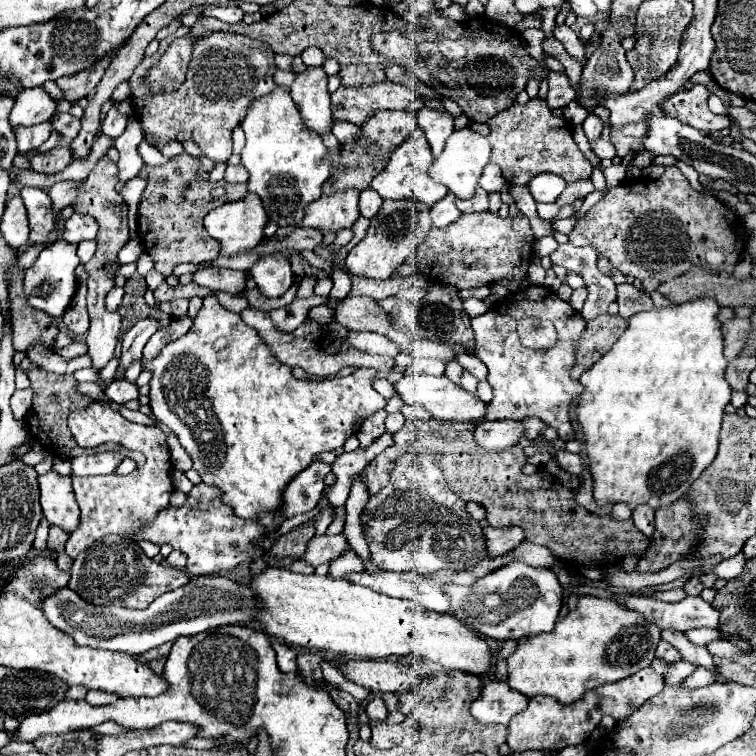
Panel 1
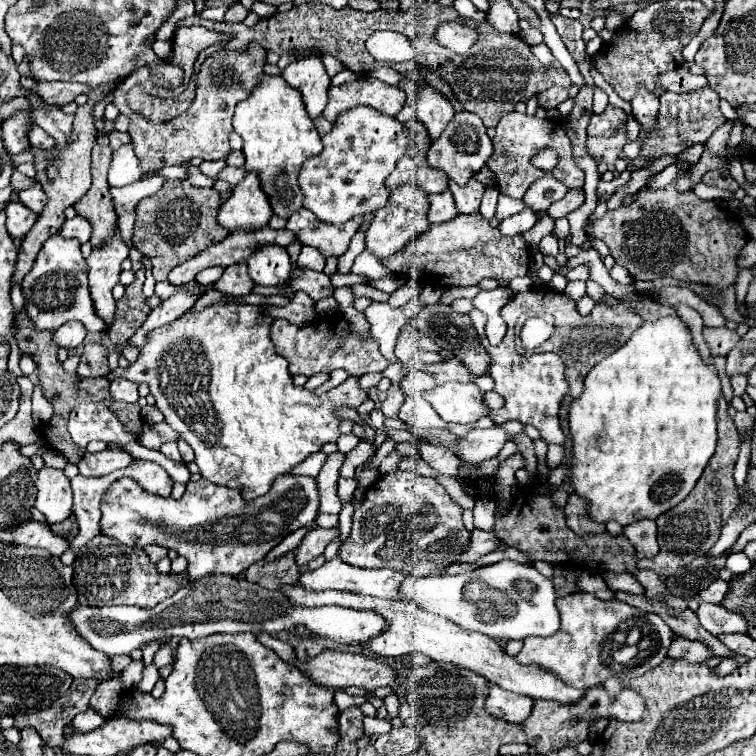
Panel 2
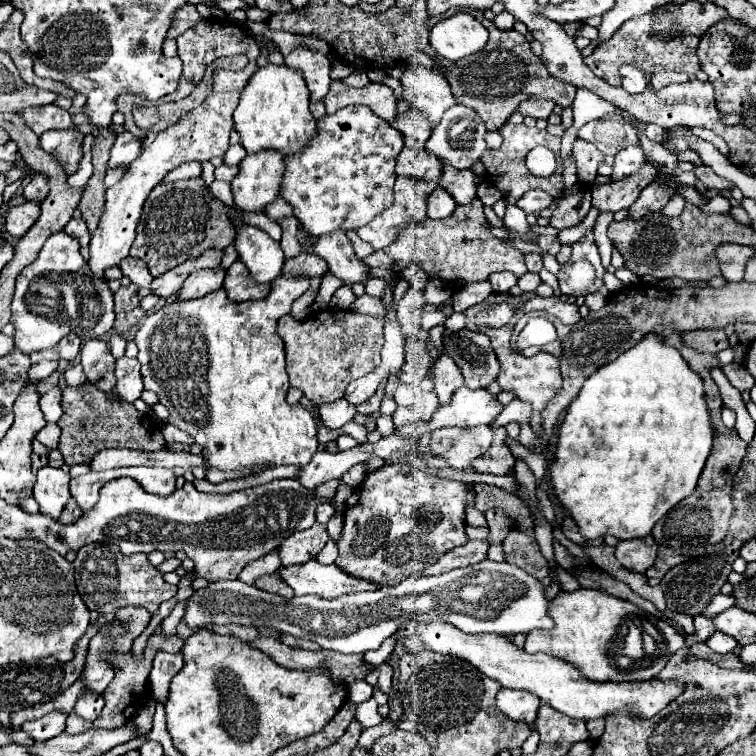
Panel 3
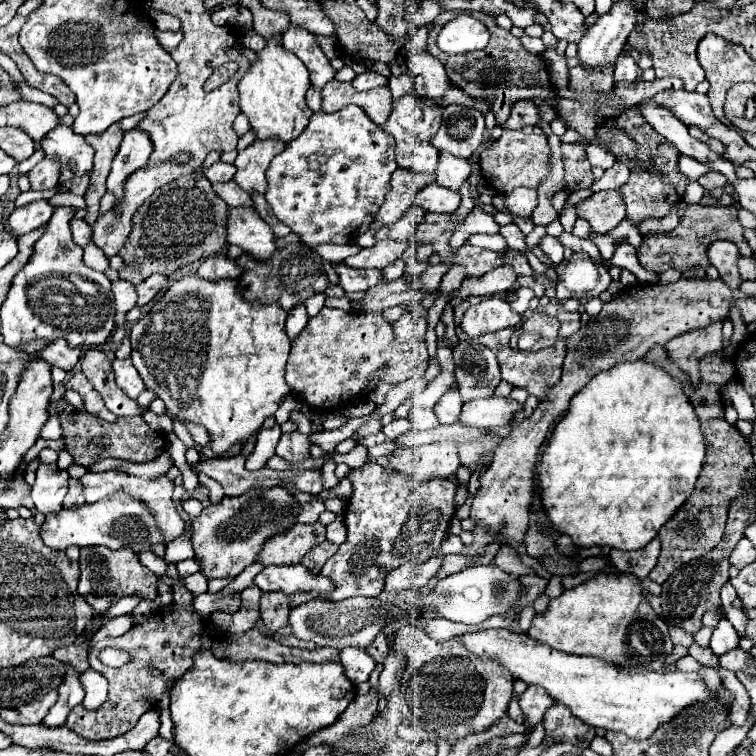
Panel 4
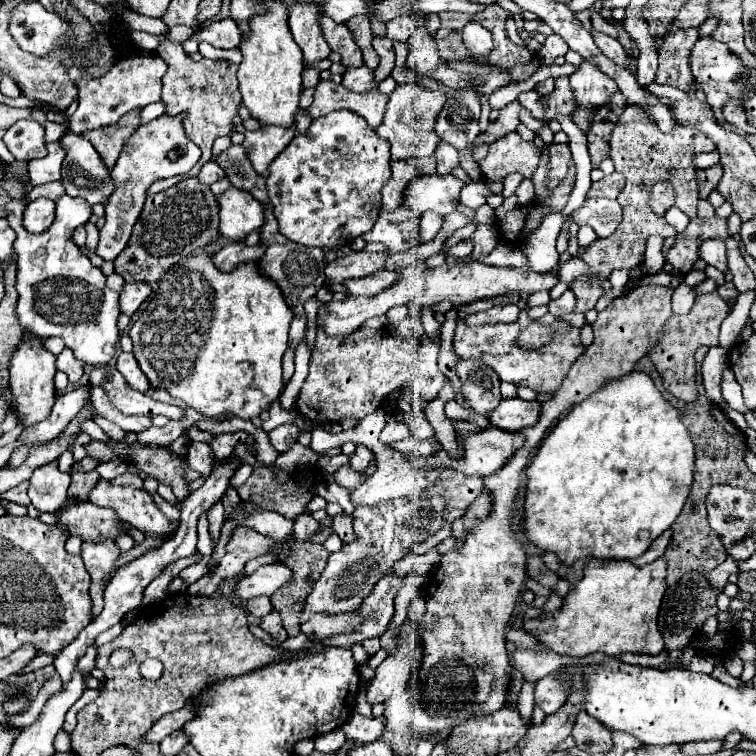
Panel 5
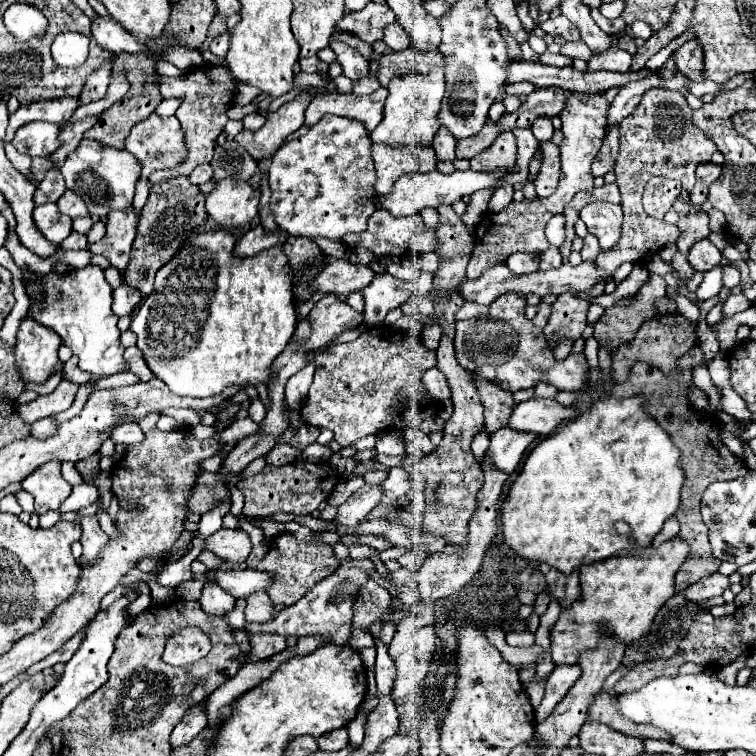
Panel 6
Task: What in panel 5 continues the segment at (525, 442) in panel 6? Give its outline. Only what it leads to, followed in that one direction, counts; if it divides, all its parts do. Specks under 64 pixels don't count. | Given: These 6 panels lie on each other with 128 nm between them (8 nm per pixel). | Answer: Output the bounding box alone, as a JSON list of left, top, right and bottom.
[427,428,524,476]

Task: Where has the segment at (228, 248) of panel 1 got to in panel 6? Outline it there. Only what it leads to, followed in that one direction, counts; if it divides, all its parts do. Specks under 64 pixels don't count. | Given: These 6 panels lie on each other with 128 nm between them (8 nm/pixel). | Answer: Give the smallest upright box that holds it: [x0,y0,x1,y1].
[236,94,310,162]

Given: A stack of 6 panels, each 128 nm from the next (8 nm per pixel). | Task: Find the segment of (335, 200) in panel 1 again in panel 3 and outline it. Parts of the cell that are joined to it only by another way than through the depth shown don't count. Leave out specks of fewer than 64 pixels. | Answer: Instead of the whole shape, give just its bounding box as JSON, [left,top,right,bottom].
[306,232,368,284]

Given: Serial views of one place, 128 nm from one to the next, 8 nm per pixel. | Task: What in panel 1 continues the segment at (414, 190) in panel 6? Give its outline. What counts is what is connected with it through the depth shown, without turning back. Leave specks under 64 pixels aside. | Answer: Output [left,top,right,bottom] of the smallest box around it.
[430,192,462,228]

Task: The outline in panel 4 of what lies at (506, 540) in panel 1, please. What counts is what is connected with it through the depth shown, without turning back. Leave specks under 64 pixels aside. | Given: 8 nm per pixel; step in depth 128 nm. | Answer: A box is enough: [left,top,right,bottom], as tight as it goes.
[384,556,444,592]

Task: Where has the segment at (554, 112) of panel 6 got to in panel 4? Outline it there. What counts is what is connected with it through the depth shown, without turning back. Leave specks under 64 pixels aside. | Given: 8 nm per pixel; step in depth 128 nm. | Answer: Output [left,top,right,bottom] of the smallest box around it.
[570,66,614,90]

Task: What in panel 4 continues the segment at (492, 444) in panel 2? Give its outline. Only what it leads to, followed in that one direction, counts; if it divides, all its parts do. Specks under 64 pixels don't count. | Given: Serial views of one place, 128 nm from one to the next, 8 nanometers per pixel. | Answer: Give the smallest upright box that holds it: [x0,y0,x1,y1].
[390,440,460,482]

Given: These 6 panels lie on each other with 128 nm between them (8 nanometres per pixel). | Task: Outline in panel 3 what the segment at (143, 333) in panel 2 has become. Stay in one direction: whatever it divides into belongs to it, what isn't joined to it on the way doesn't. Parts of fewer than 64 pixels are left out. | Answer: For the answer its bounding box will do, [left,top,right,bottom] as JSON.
[172,268,224,300]

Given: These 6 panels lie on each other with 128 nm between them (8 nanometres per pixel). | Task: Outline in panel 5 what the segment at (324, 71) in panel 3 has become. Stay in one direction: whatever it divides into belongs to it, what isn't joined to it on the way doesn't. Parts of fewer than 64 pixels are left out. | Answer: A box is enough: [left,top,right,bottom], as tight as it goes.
[288,4,332,68]

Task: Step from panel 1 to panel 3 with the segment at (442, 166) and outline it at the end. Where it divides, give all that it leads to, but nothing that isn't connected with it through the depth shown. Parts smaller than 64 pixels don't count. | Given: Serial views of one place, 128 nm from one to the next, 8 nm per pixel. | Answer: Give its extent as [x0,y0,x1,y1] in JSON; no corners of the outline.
[426,104,486,170]

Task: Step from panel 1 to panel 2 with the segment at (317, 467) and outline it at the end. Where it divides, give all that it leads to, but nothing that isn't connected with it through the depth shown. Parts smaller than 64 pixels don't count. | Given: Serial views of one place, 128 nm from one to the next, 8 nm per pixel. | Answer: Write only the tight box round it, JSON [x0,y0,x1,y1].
[100,474,318,578]

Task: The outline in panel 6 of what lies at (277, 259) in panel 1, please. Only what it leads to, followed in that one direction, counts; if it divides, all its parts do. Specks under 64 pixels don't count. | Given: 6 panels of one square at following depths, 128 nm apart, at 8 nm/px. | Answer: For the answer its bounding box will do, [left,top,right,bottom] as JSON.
[206,178,260,228]

